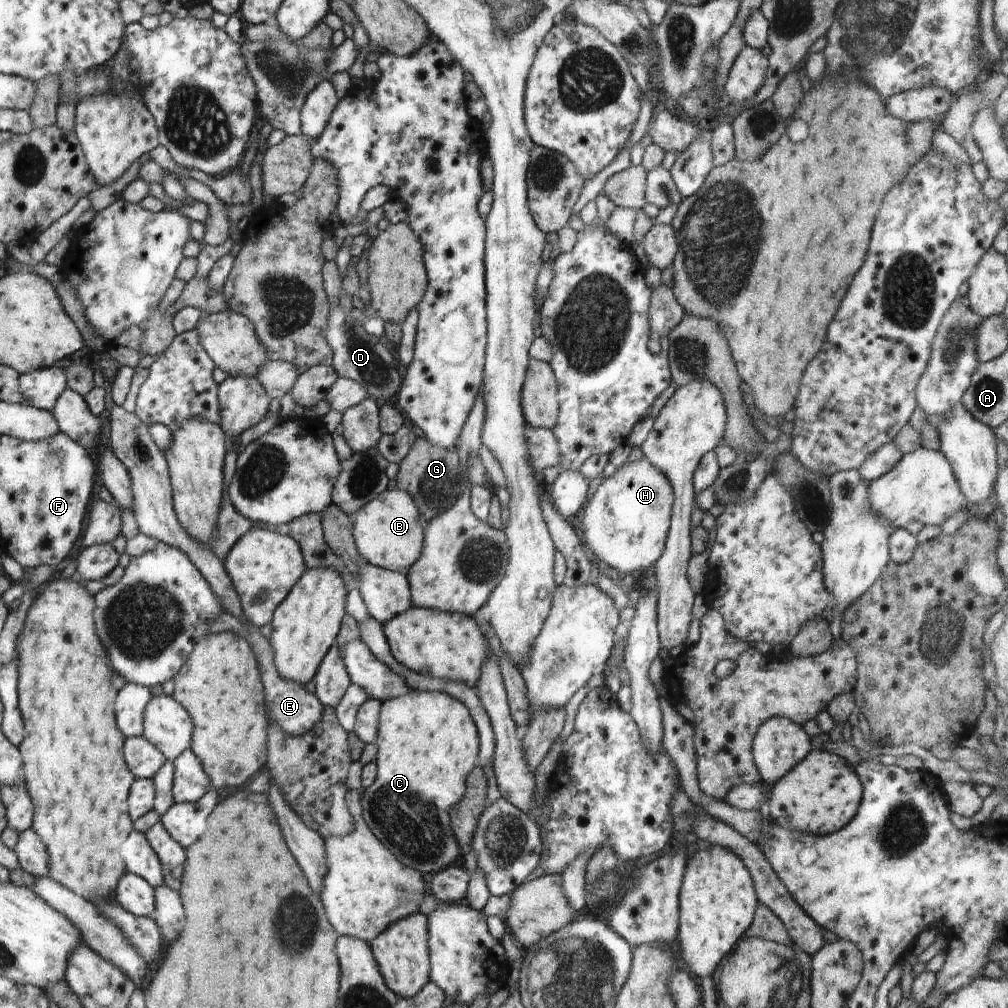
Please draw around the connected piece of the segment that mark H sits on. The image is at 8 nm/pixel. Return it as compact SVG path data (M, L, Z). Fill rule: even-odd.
M646 457L624 463L612 476L605 478L588 500L582 515L586 544L598 560L608 564L611 573L619 577L625 574L640 576L662 556L671 525L674 499L669 478Z

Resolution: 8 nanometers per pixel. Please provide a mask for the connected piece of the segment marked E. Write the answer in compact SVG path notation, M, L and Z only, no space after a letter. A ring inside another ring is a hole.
M222 612L212 623L210 623L210 633L221 633L222 631L232 631L244 637L254 651L257 658L257 667L259 675L265 688L265 706L268 718L276 723L286 734L301 735L308 729L314 726L314 723L320 721L323 711L323 704L320 699L314 694L305 690L305 687L300 683L295 683L290 679L282 678L279 675L276 663L274 662L274 651L270 639L262 635L260 627L254 626L248 621L236 618L230 613Z

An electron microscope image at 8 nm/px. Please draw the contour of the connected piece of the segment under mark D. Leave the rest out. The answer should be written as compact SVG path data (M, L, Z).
M339 305L331 306L325 337L333 350L333 370L336 370L338 377L346 377L361 383L368 397L384 403L399 391L402 380L398 378L400 374L390 360L390 350L386 346L379 345L377 338L370 337L366 333L359 321L360 318L361 316L354 310L342 312Z

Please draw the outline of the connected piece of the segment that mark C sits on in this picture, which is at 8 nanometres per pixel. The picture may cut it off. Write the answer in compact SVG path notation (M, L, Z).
M410 690L408 694L388 699L381 702L381 711L379 712L379 727L375 740L378 744L378 751L375 759L377 766L377 779L365 790L361 791L361 807L363 817L372 834L402 863L404 866L417 870L426 878L441 871L448 865L453 865L454 860L462 854L459 844L457 843L455 834L451 827L449 819L449 808L458 804L464 796L467 778L470 772L478 764L477 758L479 755L479 734L474 719L470 716L470 711L459 700L456 700L448 693L440 691L417 691Z

